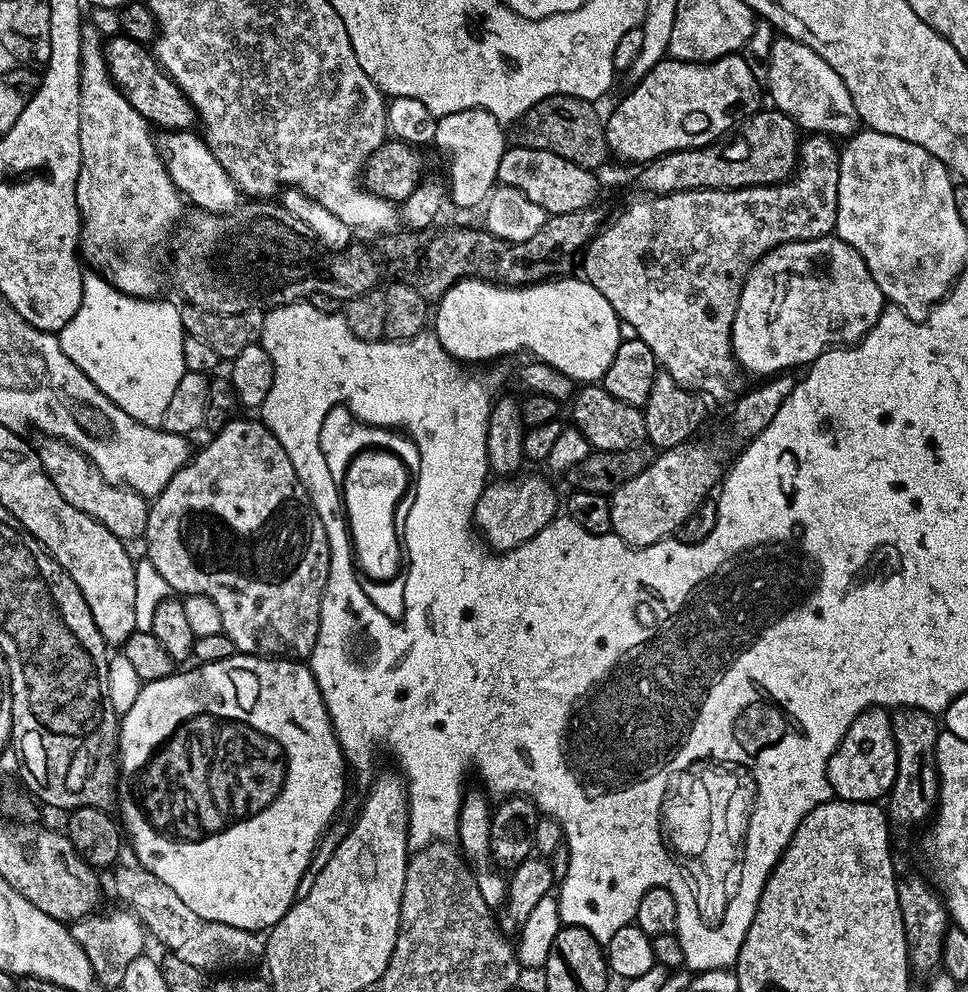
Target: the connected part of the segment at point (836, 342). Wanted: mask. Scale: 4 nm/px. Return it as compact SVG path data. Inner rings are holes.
M835 235L823 236L817 240L797 240L794 244L786 244L783 248L776 249L775 252L769 252L759 264L751 269L748 279L744 281L744 290L740 295L740 306L732 323L732 354L736 358L737 365L743 371L745 368L746 371L760 376L756 378L771 378L777 374L787 373L789 370L796 370L792 368L798 367L799 364L812 365L822 353L830 348L851 346L863 340L865 334L880 321L880 316L883 315L886 307L884 292L880 289L875 275L877 276L877 273L865 262L862 254L858 254L858 250L854 250L854 246L850 246Z

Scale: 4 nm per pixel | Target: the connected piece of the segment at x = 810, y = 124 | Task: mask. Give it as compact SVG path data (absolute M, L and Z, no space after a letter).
M779 39L768 52L766 92L772 95L771 103L809 133L827 134L833 138L851 137L857 131L858 117L850 90L846 90L842 78L838 78L838 74L834 74L834 70L830 70L830 66L801 40Z

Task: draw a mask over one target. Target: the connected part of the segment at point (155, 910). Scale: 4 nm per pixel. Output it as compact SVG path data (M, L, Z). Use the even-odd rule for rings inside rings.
M120 864L113 871L115 871L112 878L114 890L117 896L126 903L123 905L135 914L151 937L153 935L167 947L165 949L171 955L208 974L263 959L266 942L259 933L203 919L200 914L187 906L170 886L137 864L130 864L130 866Z

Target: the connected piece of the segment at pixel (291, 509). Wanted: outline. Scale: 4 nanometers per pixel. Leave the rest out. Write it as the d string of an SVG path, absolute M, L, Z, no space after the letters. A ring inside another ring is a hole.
M233 418L228 421L225 428L220 429L211 437L212 441L204 449L197 451L174 478L162 490L160 495L151 501L148 510L148 525L143 534L143 539L148 540L148 556L152 559L152 568L173 588L173 593L193 596L202 594L218 606L218 614L222 614L224 633L234 642L237 653L246 656L262 656L265 658L287 658L297 662L304 662L311 657L320 625L320 611L322 598L328 585L330 574L330 542L324 529L322 518L316 513L310 494L306 486L298 478L294 470L294 462L290 462L290 454L282 450L282 442L274 438L274 434L259 419L240 420Z

